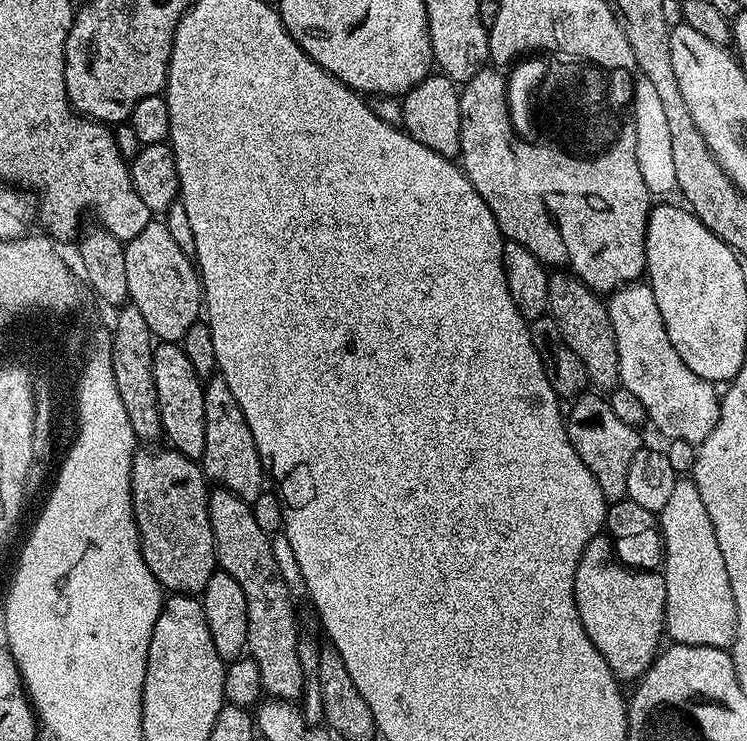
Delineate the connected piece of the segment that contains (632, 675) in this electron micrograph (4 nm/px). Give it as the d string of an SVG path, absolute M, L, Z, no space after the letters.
M601 534L585 546L578 558L574 602L590 642L594 642L598 654L606 658L617 680L639 681L656 661L662 648L660 639L666 636L666 582L663 575L656 570L627 568L616 559L611 540Z

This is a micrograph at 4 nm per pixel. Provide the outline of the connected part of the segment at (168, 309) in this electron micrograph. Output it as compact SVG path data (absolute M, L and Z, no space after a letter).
M153 222L138 234L138 238L124 244L124 257L126 258L126 286L128 299L134 307L138 308L146 320L153 337L160 342L183 341L186 330L194 326L202 316L202 289L198 269L186 254L182 254L180 247L174 243L170 230L166 230L163 222Z

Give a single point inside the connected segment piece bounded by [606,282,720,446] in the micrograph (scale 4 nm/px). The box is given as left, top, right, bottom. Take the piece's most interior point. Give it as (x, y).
(681, 406)

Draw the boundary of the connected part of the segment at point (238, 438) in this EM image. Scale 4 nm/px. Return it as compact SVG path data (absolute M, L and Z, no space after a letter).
M220 375L207 377L203 385L206 450L202 467L205 477L213 485L225 488L230 494L252 505L266 490L264 463L260 461L258 446L254 446L254 434L250 434L250 426L246 426L242 406L238 406L230 386L226 386L226 382Z

